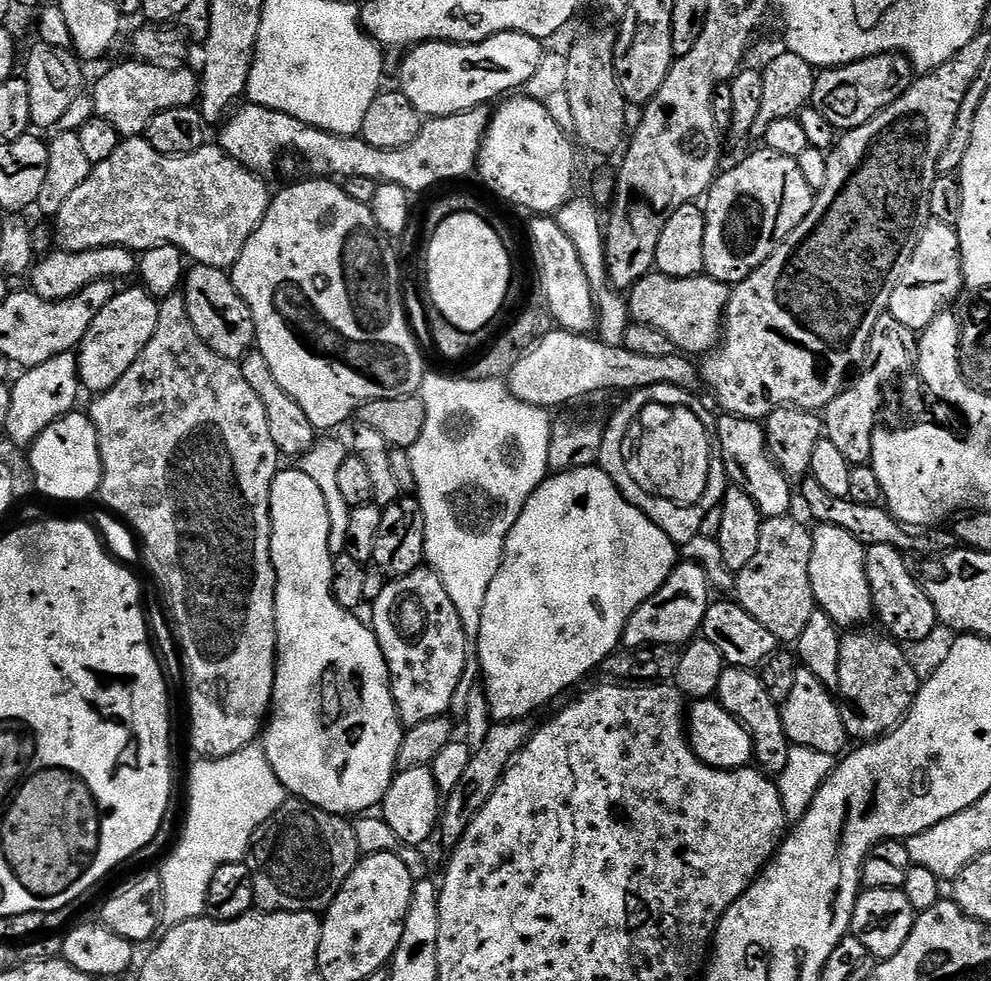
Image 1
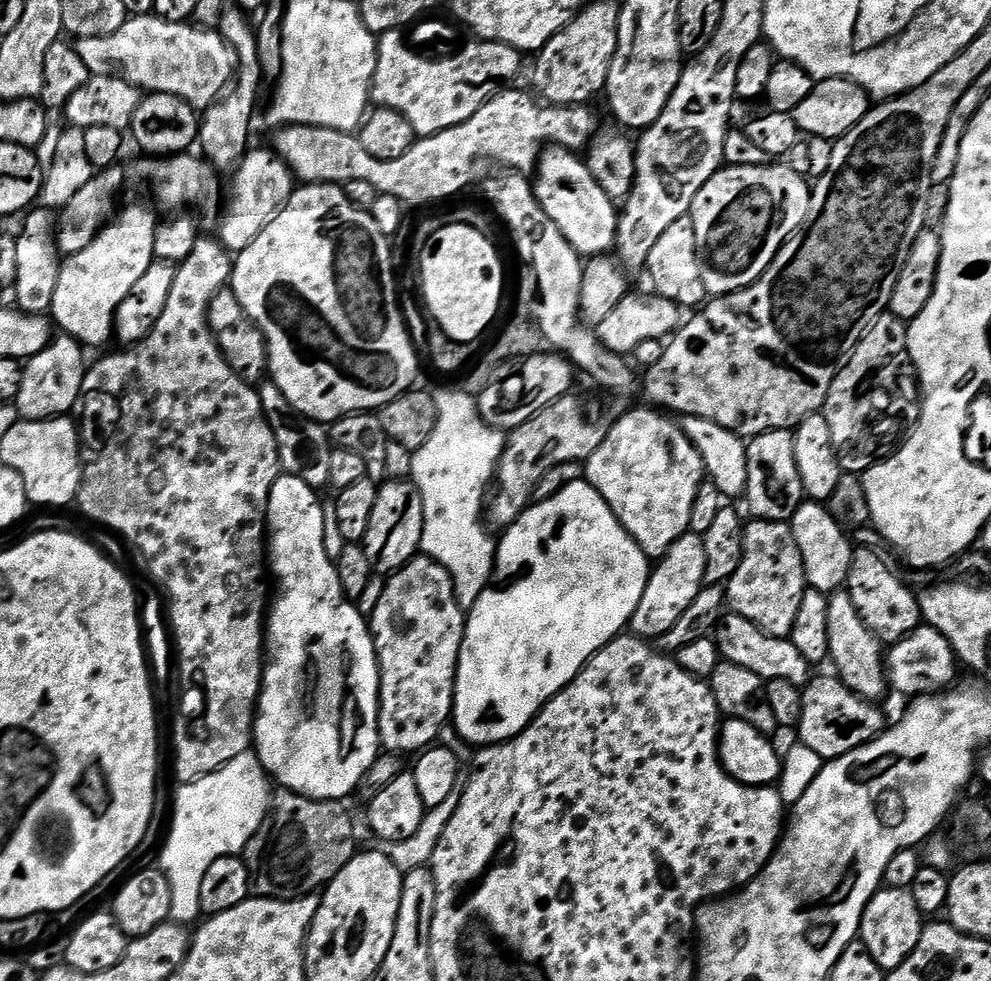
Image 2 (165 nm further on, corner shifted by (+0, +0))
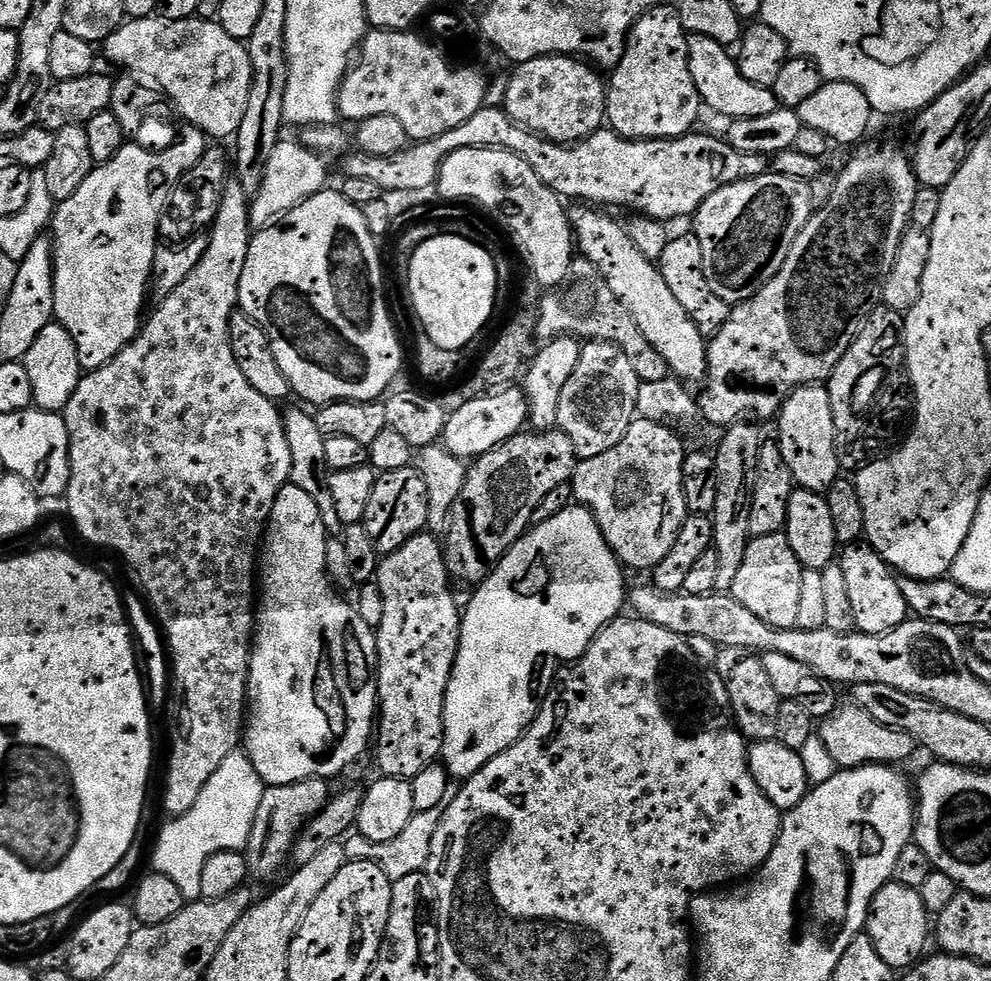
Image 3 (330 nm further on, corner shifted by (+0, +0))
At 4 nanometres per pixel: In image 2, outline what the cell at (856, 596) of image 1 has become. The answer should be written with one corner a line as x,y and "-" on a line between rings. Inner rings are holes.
805,502
791,518
794,542
802,554
802,566
806,570
809,588
825,594
839,592
847,585
850,562
854,551
849,533
829,514
827,507
820,502

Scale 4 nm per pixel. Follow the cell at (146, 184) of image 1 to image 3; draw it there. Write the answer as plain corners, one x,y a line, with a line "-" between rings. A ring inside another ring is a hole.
281,139
280,143
274,146
274,154
270,154
262,186
250,200
253,229
269,228
280,223
299,204
306,202
306,198
325,191
324,179
327,178
328,172
323,163
325,161
317,153
302,147
295,139

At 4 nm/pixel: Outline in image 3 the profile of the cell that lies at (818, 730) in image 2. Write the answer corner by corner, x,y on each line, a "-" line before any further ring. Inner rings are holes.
845,704
845,708
844,705
837,707
829,716
823,717
818,728
818,735
826,742
826,750
830,750
837,769
860,768
864,764
900,766
903,765
903,760
910,759
918,752
917,742
910,738
910,734
882,726
882,722
870,718
870,714
866,714
866,710
862,710
857,704

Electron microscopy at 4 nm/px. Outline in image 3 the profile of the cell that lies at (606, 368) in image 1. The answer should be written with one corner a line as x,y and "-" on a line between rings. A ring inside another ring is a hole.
513,386
504,389
503,392
493,392
491,396
474,398
474,402
466,402
466,406
462,406
462,410
451,413
444,427
442,444
453,456
459,456
461,460
468,462
490,450
494,450
502,442
509,440
511,436
518,435
527,424
528,397
524,395
519,387

